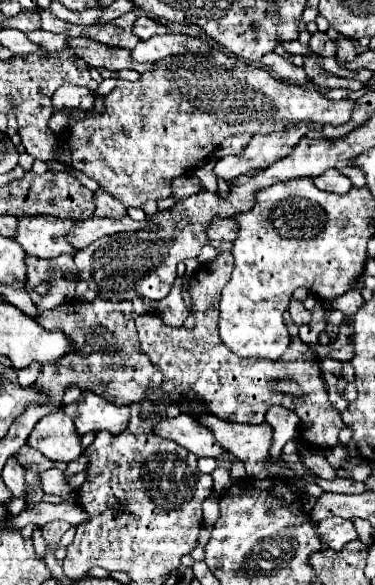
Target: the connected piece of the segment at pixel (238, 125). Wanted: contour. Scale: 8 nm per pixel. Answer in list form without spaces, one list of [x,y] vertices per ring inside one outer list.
[[[212,51],[210,55],[186,53],[166,57],[154,65],[154,71],[142,73],[140,81],[136,83],[120,79],[114,91],[104,99],[106,109],[102,115],[72,121],[66,131],[72,149],[72,167],[98,181],[104,191],[108,191],[112,197],[118,197],[118,201],[122,201],[126,207],[142,207],[142,203],[150,199],[170,197],[170,181],[196,169],[198,161],[211,156],[222,141],[232,135],[266,135],[286,127],[290,129],[298,123],[322,123],[338,127],[352,119],[356,107],[356,101],[332,101],[316,89],[290,81],[278,81],[264,69],[220,51]]]

